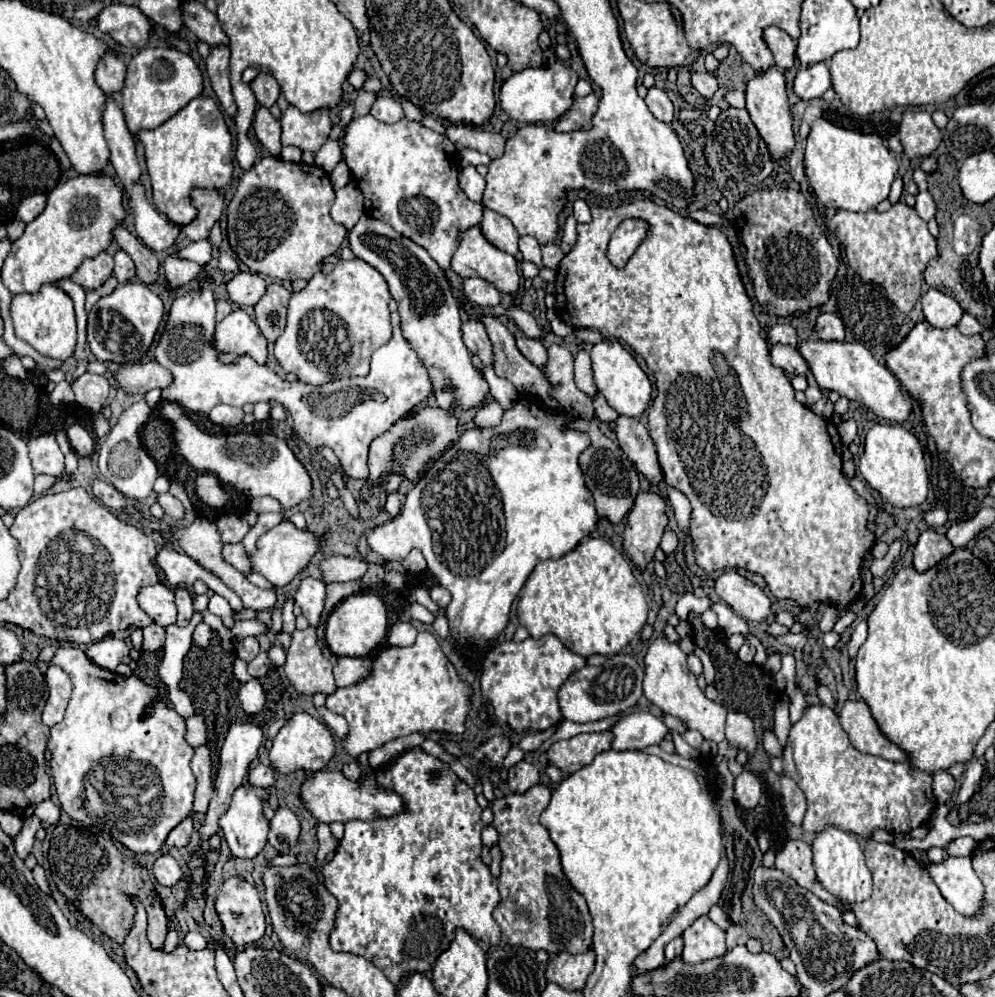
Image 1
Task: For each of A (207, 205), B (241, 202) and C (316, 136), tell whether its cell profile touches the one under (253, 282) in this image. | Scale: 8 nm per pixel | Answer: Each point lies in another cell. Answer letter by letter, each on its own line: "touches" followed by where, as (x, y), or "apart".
A: apart
B: touches (259, 273)
C: apart

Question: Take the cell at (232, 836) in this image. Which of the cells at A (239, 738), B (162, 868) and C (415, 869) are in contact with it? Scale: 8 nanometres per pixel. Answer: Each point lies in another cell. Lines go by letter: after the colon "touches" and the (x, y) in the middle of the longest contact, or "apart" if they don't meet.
A: touches (228, 806)
B: apart
C: apart

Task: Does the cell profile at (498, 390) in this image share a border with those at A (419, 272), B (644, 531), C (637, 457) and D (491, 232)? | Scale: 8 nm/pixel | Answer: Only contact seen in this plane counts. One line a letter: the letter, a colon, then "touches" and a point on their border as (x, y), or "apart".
A: touches (485, 380)
B: apart
C: apart
D: apart

